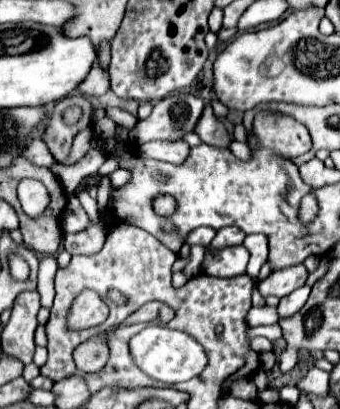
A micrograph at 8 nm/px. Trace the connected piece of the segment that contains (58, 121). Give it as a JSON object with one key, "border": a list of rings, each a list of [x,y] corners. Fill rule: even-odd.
{"border":[[[81,94],[67,96],[67,98],[57,102],[57,106],[55,106],[55,110],[51,114],[51,120],[47,124],[45,136],[43,136],[43,142],[49,146],[49,150],[51,150],[51,154],[55,156],[57,162],[63,162],[69,156],[69,148],[71,148],[73,136],[91,122],[91,112],[93,112],[93,108],[91,108],[89,98],[85,98]],[[69,106],[79,106],[83,110],[83,116],[79,118],[79,122],[75,122],[71,126],[63,122],[63,112]]]}

